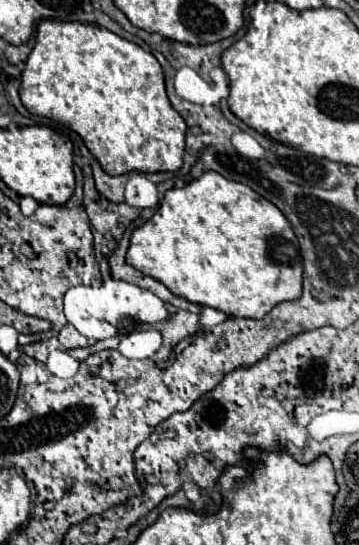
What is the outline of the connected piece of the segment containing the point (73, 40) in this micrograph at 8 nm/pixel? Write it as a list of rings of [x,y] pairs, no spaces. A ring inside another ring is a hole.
[[[43,20],[37,26],[35,48],[21,74],[21,102],[31,114],[51,118],[77,132],[107,174],[177,172],[183,166],[187,124],[173,110],[163,82],[163,70],[151,52],[123,40],[97,24]]]

